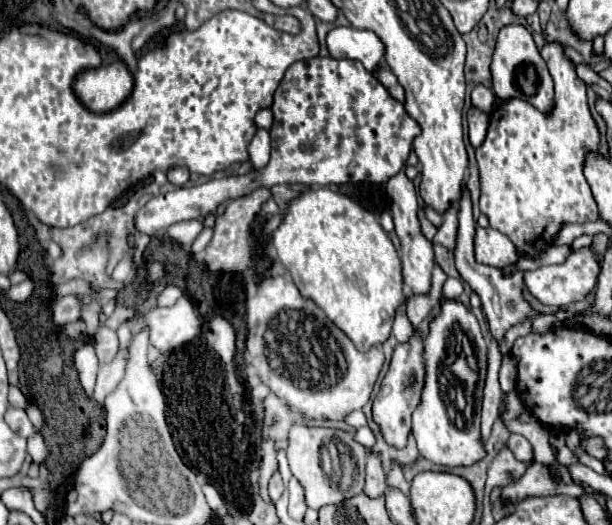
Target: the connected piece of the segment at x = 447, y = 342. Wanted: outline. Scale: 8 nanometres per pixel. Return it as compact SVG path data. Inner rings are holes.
M442 297L440 311L436 313L436 317L430 319L428 333L424 337L424 387L420 403L412 413L412 435L416 437L420 455L426 457L428 461L444 467L458 467L458 465L472 465L486 455L480 443L480 409L482 409L486 367L488 367L488 345L480 333L478 319L458 299Z

